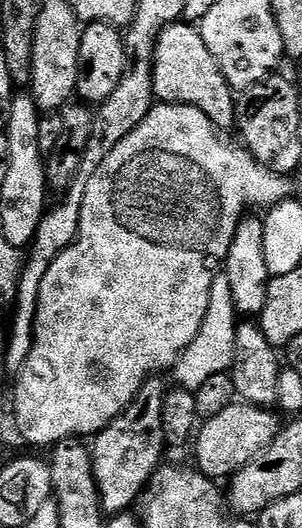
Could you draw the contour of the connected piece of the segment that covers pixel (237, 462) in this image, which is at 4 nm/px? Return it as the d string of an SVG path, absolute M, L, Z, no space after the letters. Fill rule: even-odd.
M237 401L222 409L218 417L203 420L204 428L200 427L194 435L195 470L213 481L227 480L275 441L282 430L279 418L281 419L281 416L275 410Z

